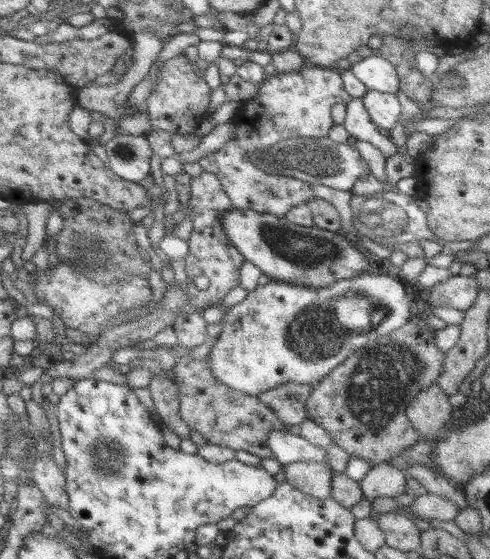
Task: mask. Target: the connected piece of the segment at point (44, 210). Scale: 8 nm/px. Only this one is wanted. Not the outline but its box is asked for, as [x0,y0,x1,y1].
[23,201,54,260]

